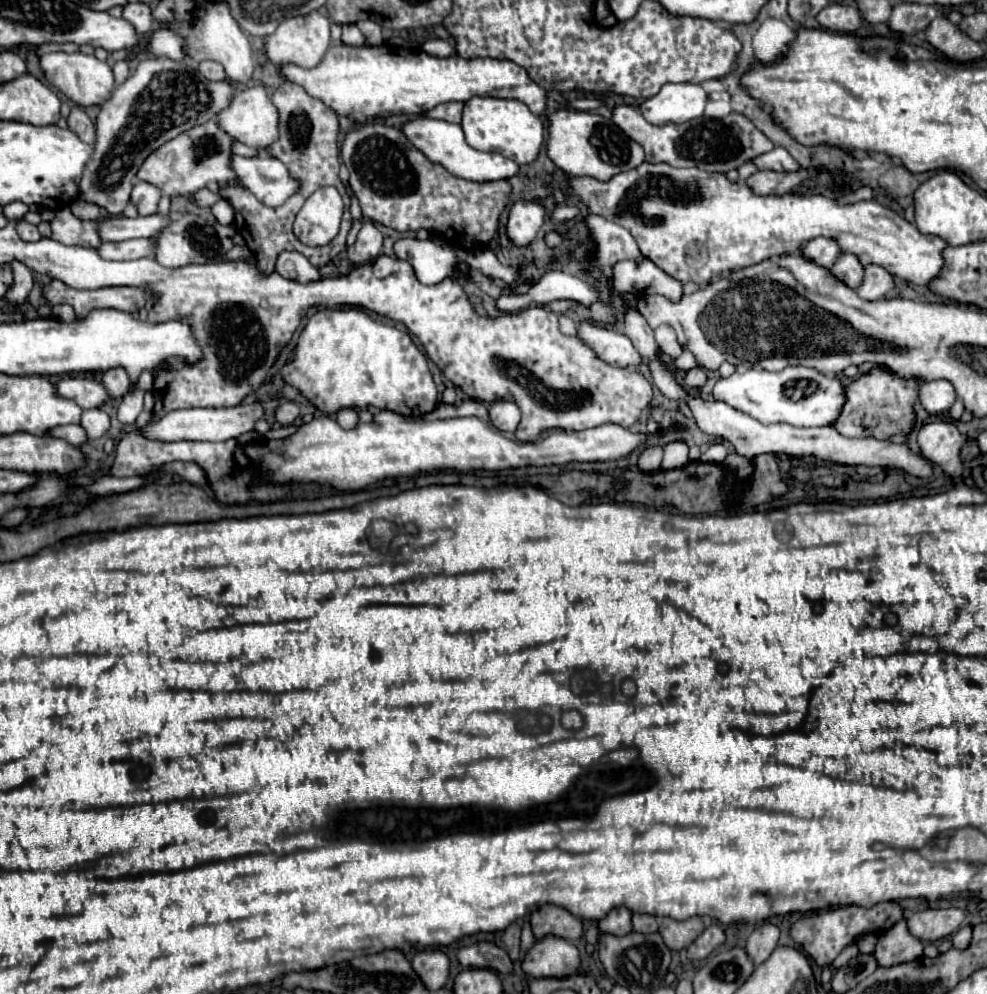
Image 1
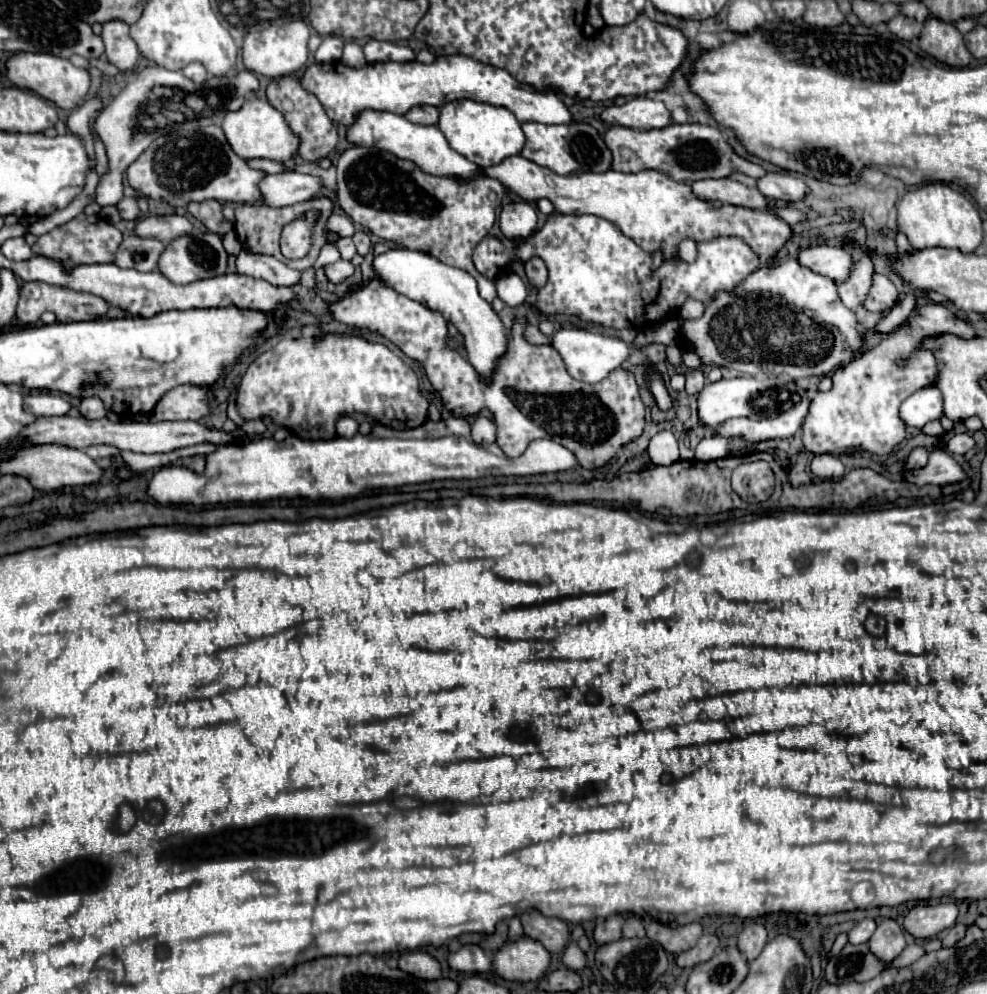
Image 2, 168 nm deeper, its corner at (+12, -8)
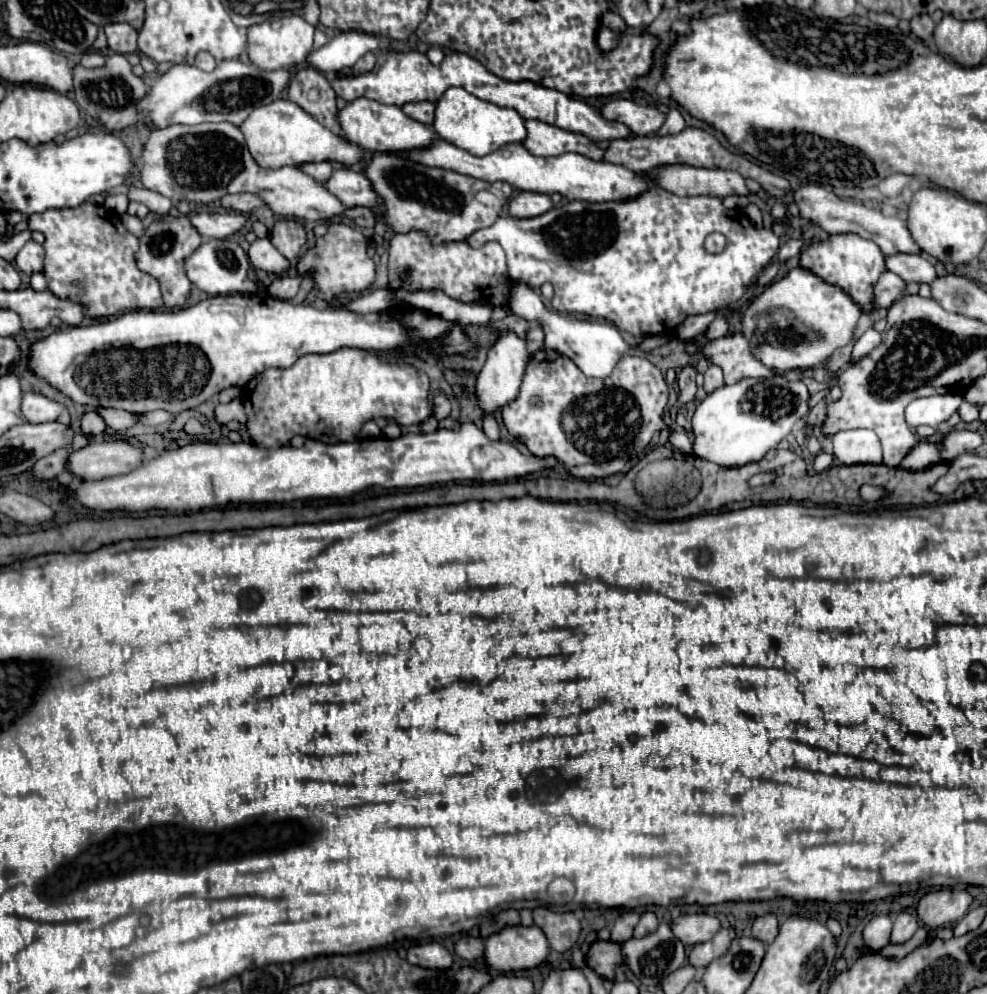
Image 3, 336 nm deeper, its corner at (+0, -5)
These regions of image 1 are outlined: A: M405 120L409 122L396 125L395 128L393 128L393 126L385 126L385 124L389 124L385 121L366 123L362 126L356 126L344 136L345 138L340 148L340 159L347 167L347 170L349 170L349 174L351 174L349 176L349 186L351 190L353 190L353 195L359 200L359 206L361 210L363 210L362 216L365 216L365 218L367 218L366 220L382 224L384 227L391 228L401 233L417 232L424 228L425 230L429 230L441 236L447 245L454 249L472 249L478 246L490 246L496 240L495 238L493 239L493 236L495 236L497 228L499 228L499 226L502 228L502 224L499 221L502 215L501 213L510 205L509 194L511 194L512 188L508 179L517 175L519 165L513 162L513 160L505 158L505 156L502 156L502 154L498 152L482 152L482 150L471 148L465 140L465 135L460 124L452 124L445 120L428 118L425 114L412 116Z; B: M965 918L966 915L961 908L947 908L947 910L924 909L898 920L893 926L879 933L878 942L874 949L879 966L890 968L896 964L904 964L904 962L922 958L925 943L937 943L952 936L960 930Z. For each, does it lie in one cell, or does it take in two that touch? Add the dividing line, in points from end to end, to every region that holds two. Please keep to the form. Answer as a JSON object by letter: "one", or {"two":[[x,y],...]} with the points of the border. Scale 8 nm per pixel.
{"A":{"two":[[399,125],[400,131],[418,149],[454,175],[473,181],[507,179]]},"B":{"two":[[906,918],[908,930],[925,942]]}}

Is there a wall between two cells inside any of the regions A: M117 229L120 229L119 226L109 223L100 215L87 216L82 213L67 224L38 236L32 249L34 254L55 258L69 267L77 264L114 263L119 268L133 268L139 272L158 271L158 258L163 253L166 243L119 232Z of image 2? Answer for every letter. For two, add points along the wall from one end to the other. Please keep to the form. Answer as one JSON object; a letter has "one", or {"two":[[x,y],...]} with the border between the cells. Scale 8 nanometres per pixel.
{"A":{"two":[[125,233],[113,254],[114,262]]}}

